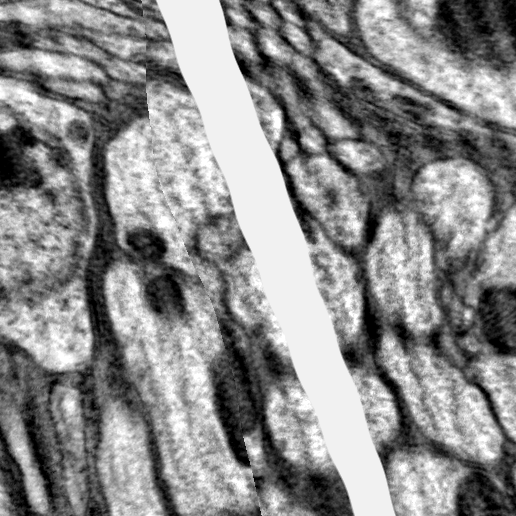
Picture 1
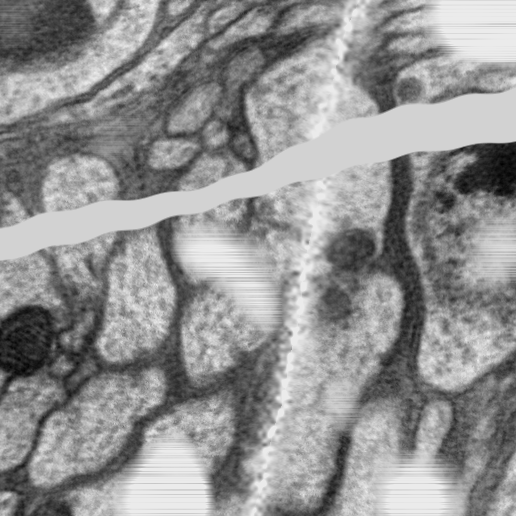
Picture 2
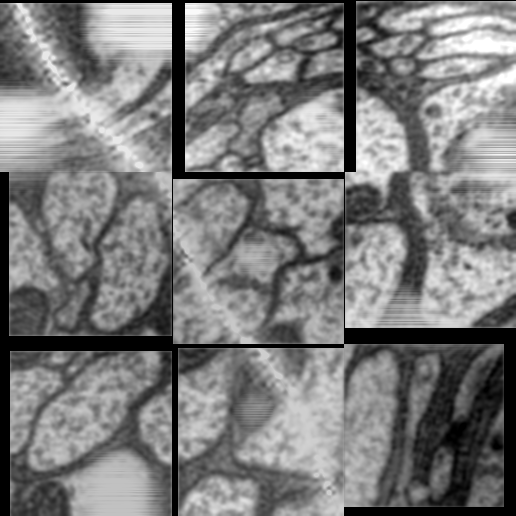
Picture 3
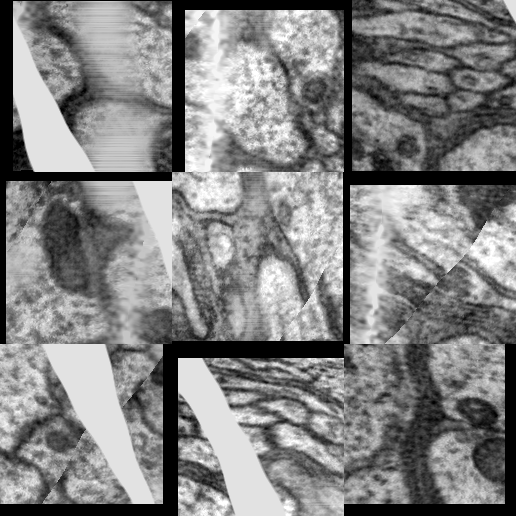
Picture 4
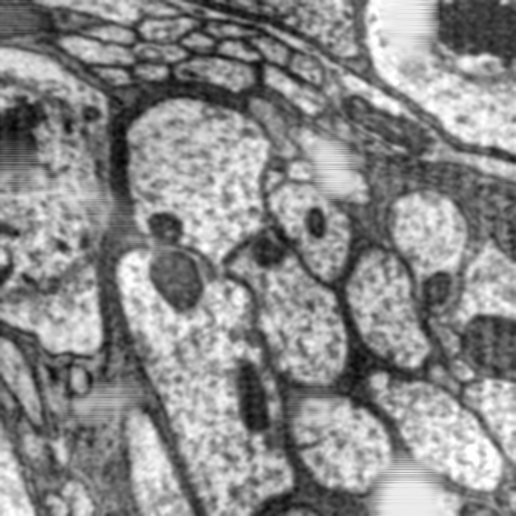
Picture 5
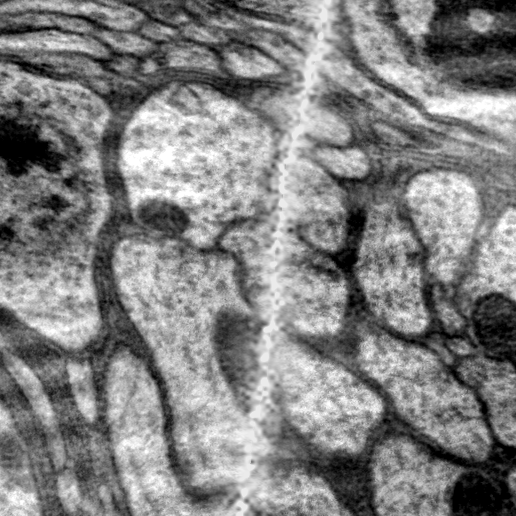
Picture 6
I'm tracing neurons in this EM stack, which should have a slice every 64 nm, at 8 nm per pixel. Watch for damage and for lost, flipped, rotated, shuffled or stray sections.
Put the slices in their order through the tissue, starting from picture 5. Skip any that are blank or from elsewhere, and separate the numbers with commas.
5, 4, 1, 2, 3, 6

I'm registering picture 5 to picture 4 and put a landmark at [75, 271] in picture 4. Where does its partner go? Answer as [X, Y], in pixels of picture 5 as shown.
[264, 419]

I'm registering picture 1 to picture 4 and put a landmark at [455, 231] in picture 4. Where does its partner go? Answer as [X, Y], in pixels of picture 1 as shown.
[433, 43]

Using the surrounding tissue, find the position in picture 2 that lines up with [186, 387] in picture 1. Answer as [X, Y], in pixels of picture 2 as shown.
[313, 394]

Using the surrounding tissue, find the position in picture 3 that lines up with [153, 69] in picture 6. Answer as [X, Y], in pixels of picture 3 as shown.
[377, 68]

